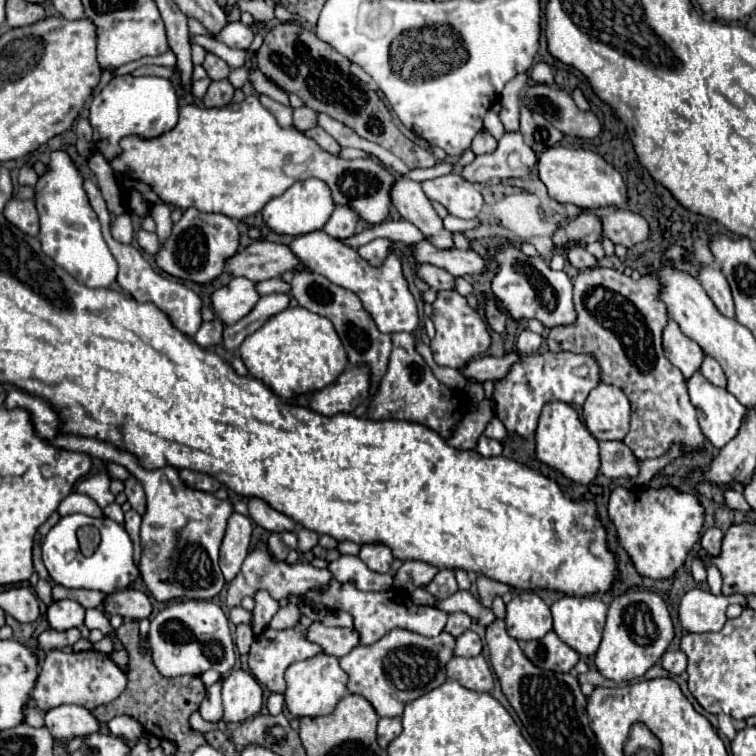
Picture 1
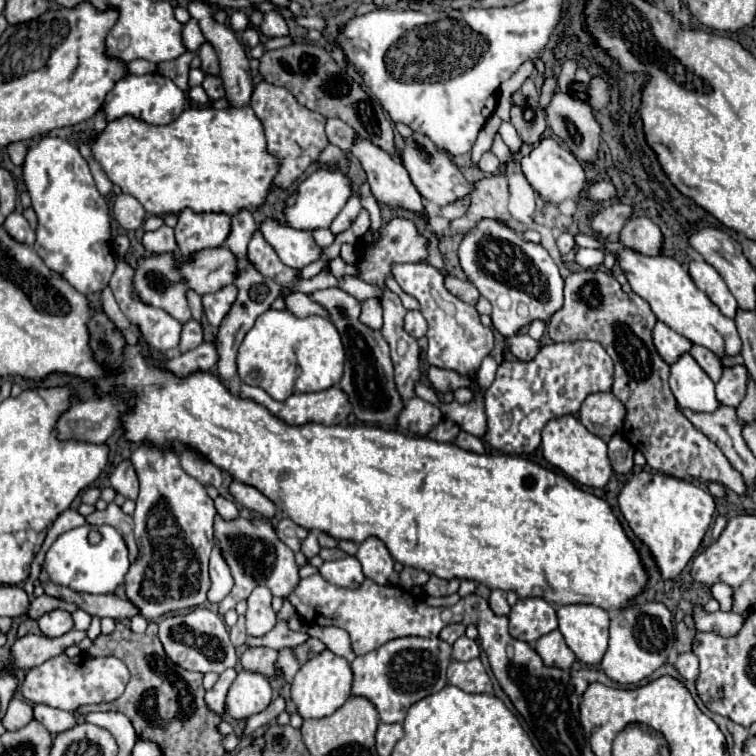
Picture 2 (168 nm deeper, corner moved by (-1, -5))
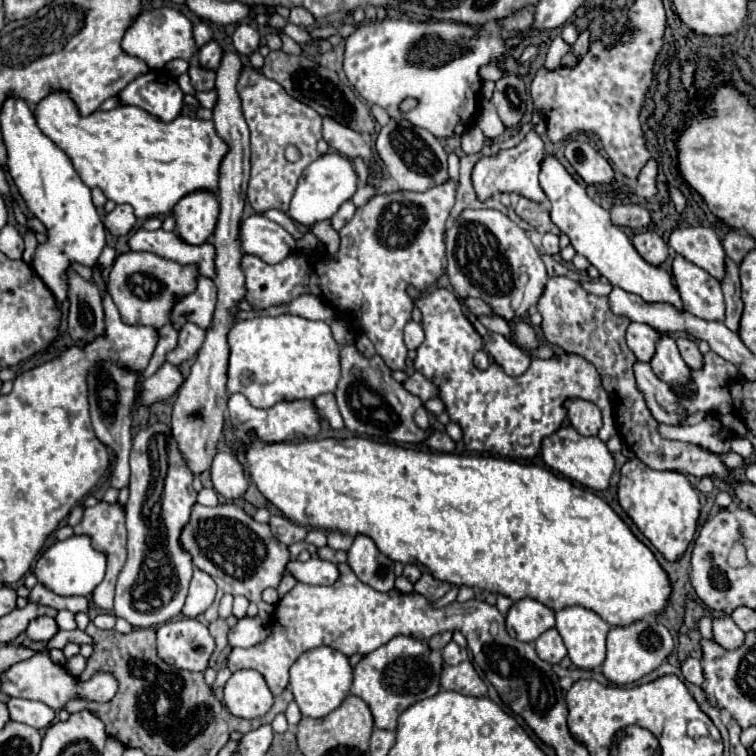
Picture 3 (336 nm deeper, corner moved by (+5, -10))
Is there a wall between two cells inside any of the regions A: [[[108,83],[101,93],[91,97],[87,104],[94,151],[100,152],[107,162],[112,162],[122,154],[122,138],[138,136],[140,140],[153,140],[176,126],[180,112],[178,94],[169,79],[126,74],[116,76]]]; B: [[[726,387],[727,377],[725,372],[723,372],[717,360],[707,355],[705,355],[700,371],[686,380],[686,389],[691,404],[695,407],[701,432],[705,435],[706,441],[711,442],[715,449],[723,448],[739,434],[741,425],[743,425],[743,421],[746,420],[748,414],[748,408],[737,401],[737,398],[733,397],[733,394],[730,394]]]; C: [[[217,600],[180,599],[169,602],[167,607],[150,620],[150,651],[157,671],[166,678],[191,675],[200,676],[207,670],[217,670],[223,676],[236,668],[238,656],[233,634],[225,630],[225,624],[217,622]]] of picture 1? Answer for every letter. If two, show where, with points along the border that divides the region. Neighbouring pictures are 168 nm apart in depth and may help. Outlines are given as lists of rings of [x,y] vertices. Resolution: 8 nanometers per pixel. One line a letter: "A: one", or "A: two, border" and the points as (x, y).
A: one
B: two, border (699, 372), (714, 385), (725, 388)
C: one

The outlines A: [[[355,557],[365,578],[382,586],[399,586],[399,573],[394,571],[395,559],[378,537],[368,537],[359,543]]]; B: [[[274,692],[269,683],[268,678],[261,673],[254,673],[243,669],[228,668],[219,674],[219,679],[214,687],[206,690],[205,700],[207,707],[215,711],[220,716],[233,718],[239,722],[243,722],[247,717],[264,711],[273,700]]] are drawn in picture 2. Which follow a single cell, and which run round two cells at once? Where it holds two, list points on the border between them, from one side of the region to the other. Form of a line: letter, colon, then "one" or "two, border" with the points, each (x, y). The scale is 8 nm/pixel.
A: one
B: two, border (238, 669), (226, 694), (224, 701), (225, 714)

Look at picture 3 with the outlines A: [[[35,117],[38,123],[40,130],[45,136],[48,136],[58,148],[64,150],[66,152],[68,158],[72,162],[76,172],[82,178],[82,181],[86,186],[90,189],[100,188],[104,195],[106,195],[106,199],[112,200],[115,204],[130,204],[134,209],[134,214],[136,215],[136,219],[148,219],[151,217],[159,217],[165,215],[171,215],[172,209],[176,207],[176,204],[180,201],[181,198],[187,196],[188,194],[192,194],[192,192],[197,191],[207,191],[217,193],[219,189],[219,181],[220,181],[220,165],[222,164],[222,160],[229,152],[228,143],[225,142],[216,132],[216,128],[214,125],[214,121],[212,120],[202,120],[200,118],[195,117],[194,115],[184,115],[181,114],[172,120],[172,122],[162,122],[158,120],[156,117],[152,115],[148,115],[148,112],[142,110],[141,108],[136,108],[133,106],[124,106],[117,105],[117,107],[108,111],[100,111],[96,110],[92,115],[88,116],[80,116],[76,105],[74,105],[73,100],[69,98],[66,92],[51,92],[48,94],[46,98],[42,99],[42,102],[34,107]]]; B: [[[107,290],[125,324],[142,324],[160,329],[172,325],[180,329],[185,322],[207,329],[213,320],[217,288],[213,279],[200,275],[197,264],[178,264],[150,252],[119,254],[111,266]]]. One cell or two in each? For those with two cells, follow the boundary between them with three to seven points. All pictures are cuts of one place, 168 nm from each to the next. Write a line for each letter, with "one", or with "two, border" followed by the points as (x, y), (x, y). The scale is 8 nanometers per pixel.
A: one
B: two, border (200, 275), (197, 278), (197, 284), (194, 289), (184, 295), (171, 308), (171, 324)

